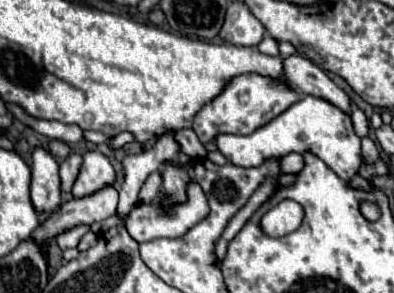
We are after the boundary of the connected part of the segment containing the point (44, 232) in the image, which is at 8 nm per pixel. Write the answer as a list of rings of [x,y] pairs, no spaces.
[[[107,186],[91,196],[73,198],[65,202],[57,212],[53,212],[45,222],[39,224],[37,230],[29,236],[39,246],[47,248],[49,240],[57,238],[59,234],[75,228],[75,226],[91,226],[115,214],[119,194],[113,186]]]

